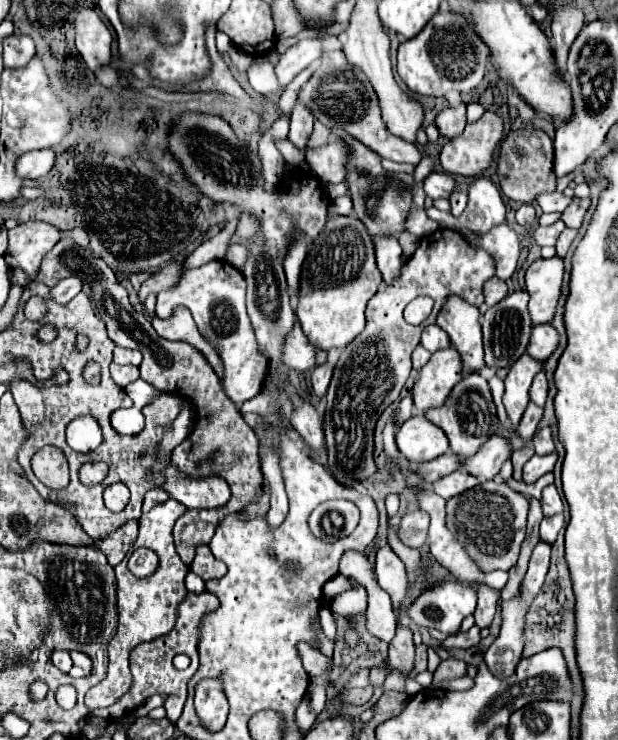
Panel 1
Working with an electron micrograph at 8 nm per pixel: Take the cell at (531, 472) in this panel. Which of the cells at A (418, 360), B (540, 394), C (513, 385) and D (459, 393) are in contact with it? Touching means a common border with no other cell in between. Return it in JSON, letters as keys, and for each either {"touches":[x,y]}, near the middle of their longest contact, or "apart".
{"A":"apart","B":"apart","C":"apart","D":"apart"}

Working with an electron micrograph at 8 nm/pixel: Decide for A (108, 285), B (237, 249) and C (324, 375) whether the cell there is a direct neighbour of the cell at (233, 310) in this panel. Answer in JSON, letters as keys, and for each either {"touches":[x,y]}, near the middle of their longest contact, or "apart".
{"A":{"touches":[227,396]},"B":{"touches":[231,264]},"C":"apart"}

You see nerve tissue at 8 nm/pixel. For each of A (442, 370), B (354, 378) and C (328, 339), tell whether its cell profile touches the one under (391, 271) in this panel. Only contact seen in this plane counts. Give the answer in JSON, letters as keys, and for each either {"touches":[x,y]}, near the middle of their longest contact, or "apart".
{"A":"apart","B":{"touches":[394,277]},"C":{"touches":[375,259]}}

